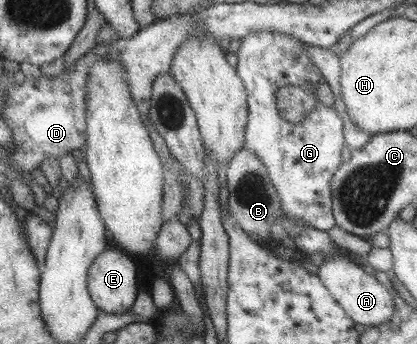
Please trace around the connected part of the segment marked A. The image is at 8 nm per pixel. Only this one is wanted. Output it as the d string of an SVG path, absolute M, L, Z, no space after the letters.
M350 254L330 257L319 264L319 279L323 285L331 292L337 303L346 310L346 314L359 325L367 327L378 327L382 323L387 323L395 313L393 296L391 292L377 281L375 276L367 273L362 266L358 264L355 257Z

